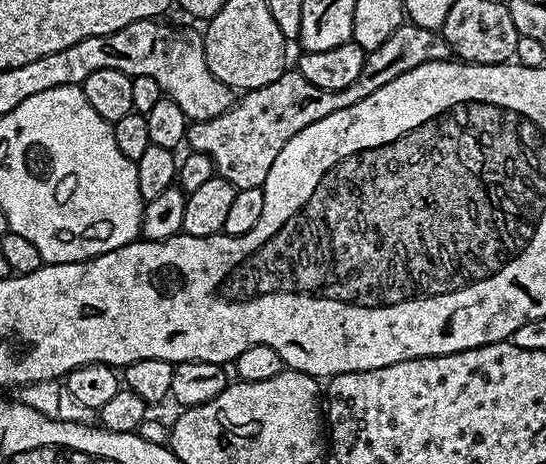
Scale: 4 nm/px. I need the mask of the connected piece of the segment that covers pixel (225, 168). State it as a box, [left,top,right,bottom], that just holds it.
[187,22,451,189]

